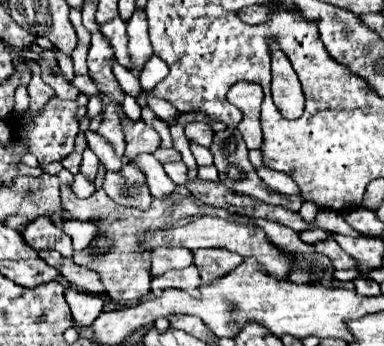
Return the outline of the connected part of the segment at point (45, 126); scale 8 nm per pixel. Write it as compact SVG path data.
M51 97L51 101L47 103L47 109L43 109L39 115L31 115L31 111L29 111L21 117L25 131L27 131L27 149L29 149L29 153L33 153L37 157L39 165L45 165L51 161L61 161L63 157L67 157L73 151L75 135L79 133L77 109L79 109L77 101L63 101L59 97Z

